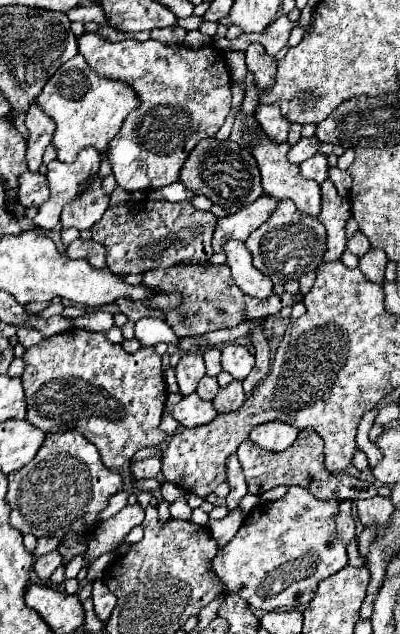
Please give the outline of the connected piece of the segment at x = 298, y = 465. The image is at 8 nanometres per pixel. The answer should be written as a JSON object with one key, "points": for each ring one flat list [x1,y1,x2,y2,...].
{"points":[[306,429,306,431,300,431,296,443,282,453,264,451,248,439,238,447,236,455,240,459,242,473,244,473,244,479,248,483,248,491,254,493,254,495,262,495,264,491,272,489,272,487,278,487,278,485,306,487,316,499,338,499,338,501,368,499,368,497,374,497,378,493,376,487,368,481,360,481,356,477,350,477,350,485,348,485,348,481,346,481,348,477,328,473,324,469,322,449,324,449,324,441,320,439,320,435,316,435,316,431,312,431,312,429]]}

